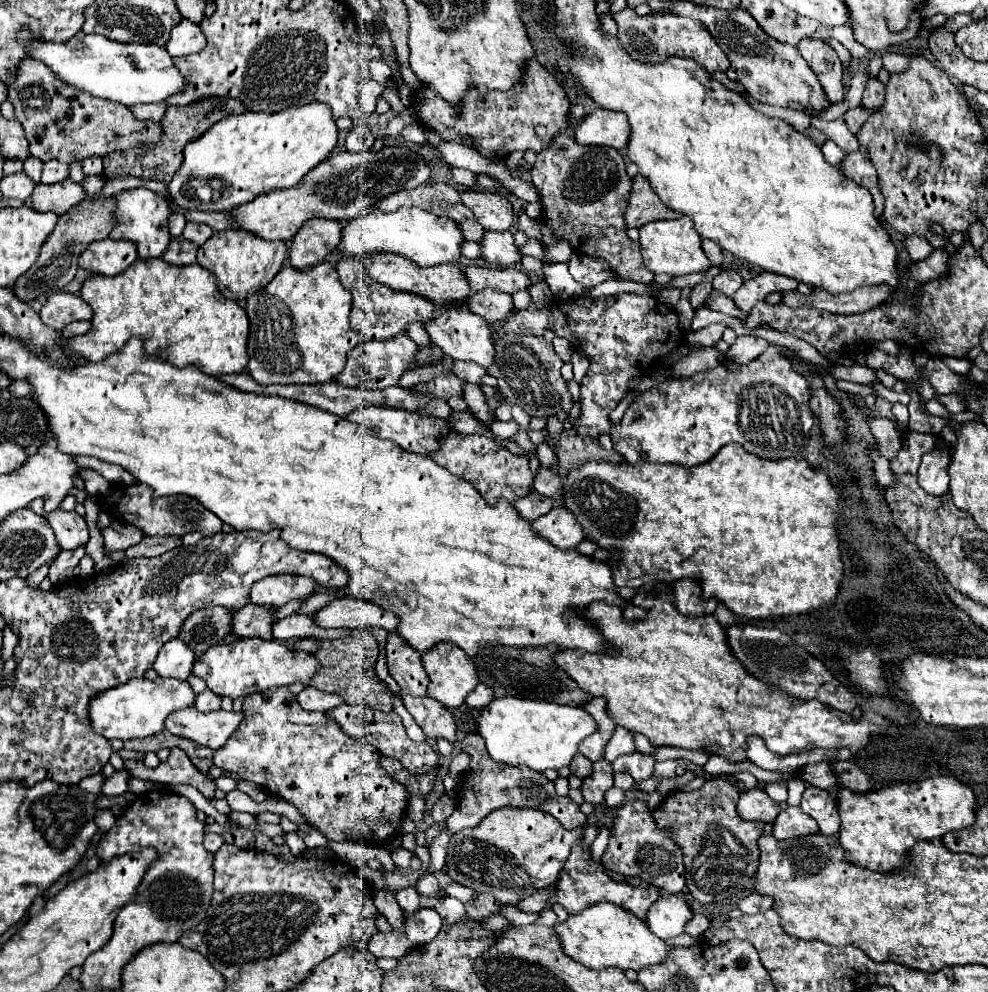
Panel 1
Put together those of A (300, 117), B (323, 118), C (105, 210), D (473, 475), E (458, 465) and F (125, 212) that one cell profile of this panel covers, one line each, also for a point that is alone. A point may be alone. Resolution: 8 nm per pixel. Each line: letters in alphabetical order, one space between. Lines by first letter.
A B
C
D E
F

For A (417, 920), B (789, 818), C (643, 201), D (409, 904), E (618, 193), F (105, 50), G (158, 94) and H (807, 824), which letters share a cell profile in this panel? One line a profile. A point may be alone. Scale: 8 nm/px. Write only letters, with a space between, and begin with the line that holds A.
A
B H
C
D
E
F G

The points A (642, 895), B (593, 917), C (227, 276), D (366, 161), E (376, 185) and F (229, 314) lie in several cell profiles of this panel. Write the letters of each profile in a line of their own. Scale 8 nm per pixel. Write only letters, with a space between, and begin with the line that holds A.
A
B
C
D E
F

